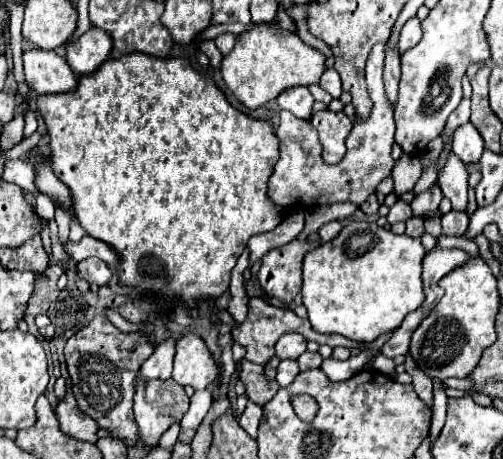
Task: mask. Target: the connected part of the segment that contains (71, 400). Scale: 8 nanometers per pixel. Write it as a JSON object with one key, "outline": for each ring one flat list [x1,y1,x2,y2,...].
{"outline":[[67,393,65,399,59,401,59,405,55,407,55,415,59,419,61,431,65,431,69,437,75,437,79,441,97,443,99,425,97,425,97,421,93,421,91,417,87,417,85,413,79,411,73,393]]}

